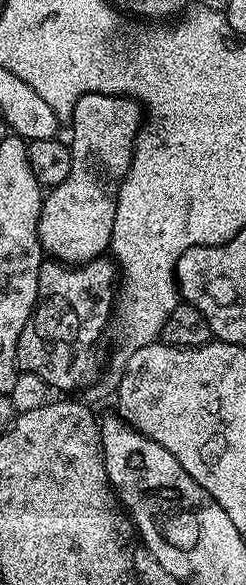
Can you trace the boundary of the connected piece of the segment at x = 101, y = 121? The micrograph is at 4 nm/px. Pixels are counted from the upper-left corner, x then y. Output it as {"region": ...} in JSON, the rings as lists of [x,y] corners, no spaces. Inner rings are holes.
{"region":[[[88,94],[83,96],[80,105],[85,106],[85,147],[79,149],[73,156],[73,167],[67,176],[67,180],[63,180],[63,184],[52,187],[44,195],[41,204],[41,215],[39,216],[39,224],[37,225],[37,235],[41,241],[41,249],[50,259],[63,262],[66,264],[80,264],[89,262],[92,258],[102,257],[112,247],[113,244],[113,225],[115,224],[115,212],[117,211],[117,188],[121,185],[121,181],[127,176],[129,165],[133,159],[133,145],[137,142],[138,133],[143,125],[143,107],[140,102],[136,102],[133,98],[124,98],[121,94]]]}

